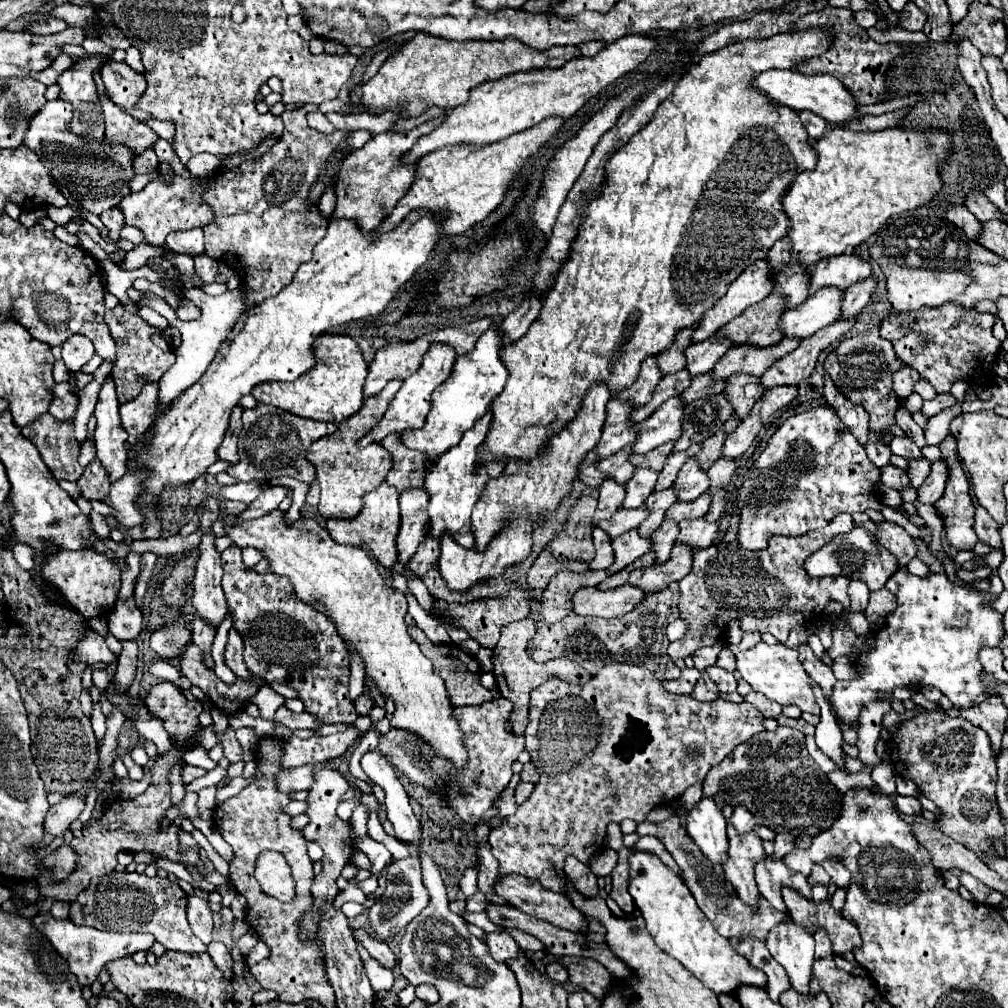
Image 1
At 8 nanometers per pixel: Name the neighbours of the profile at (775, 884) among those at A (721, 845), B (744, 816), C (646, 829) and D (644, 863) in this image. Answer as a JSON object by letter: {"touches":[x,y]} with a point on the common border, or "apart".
{"A":"apart","B":"apart","C":{"touches":[772,905]},"D":"apart"}

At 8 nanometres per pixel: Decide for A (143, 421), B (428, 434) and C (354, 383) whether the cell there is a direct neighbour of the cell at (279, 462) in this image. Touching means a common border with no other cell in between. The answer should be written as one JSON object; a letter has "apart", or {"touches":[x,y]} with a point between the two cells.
{"A":"apart","B":"apart","C":{"touches":[297,415]}}

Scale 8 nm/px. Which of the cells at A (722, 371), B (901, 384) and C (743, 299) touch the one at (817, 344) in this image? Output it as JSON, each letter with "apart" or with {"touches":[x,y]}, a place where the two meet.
{"A":{"touches":[779,359]},"B":"apart","C":"apart"}

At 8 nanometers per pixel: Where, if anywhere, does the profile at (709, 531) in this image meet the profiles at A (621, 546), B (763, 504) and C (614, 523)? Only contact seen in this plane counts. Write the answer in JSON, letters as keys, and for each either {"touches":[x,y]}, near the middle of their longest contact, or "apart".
{"A":"apart","B":"apart","C":"apart"}

